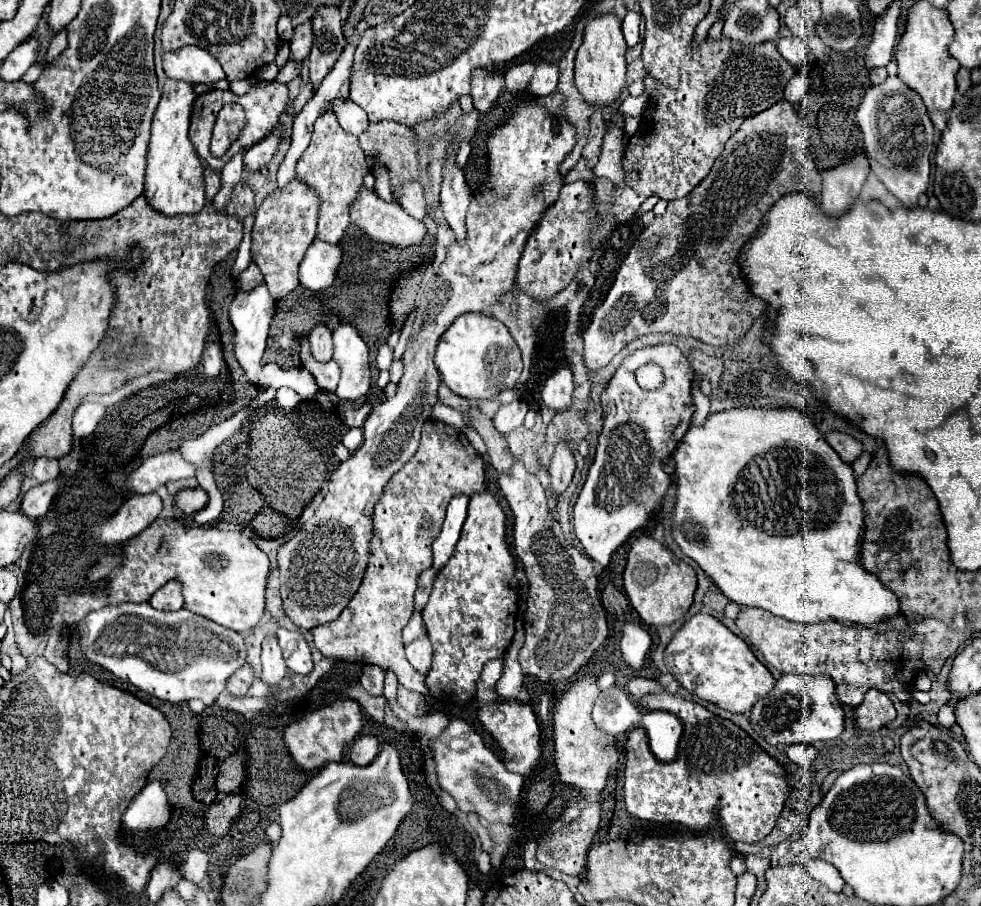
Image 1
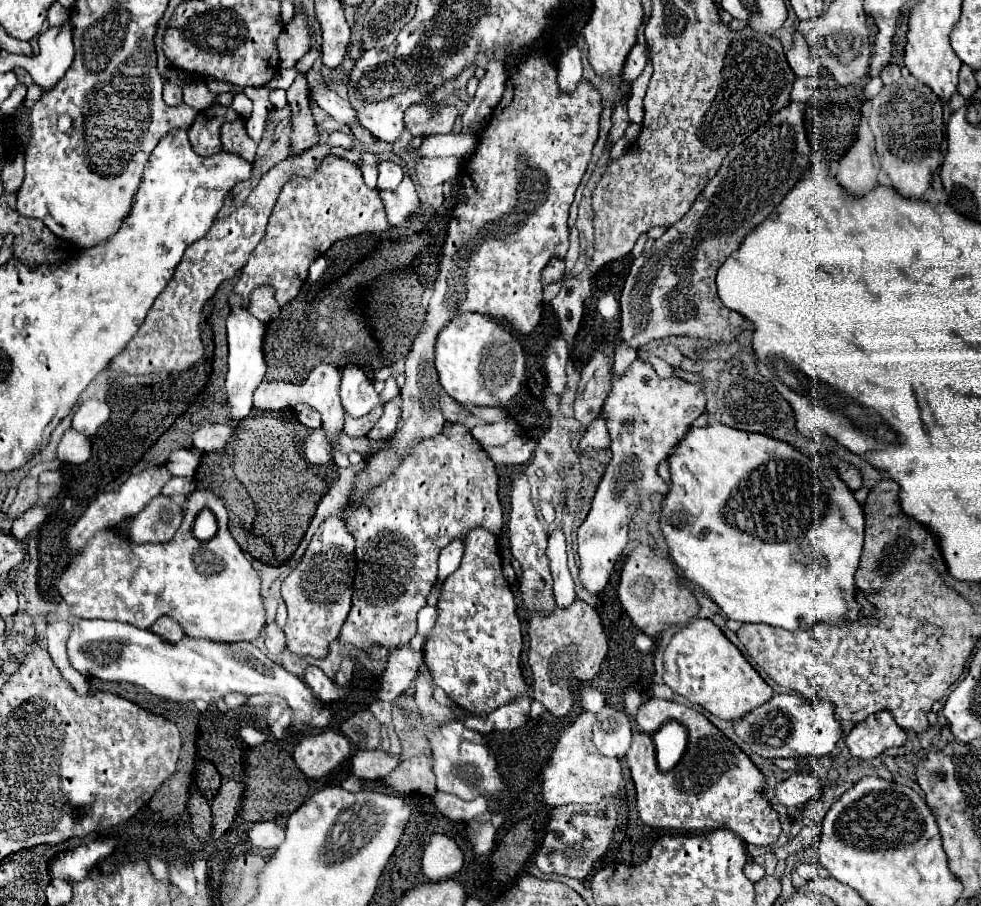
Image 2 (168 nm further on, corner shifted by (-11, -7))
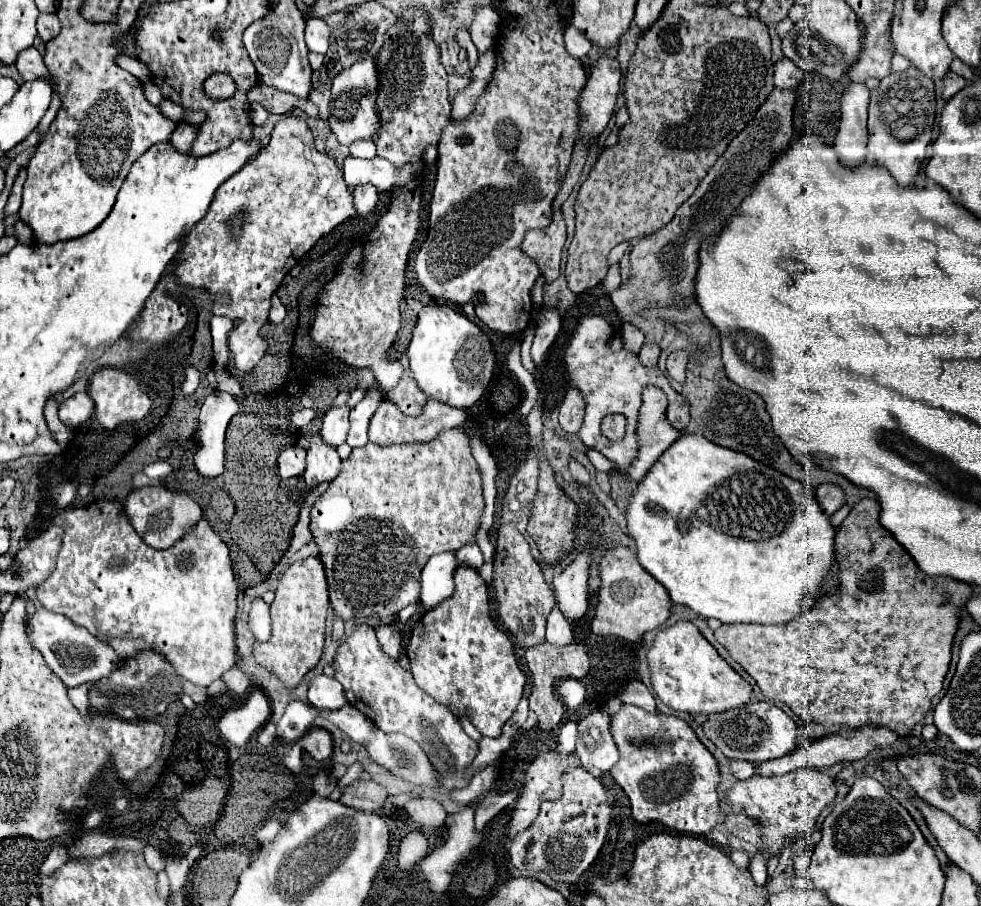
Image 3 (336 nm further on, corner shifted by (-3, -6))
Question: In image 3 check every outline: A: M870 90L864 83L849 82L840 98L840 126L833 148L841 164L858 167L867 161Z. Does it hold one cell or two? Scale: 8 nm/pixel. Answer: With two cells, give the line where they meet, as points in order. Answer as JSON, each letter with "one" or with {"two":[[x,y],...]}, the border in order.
{"A":"one"}

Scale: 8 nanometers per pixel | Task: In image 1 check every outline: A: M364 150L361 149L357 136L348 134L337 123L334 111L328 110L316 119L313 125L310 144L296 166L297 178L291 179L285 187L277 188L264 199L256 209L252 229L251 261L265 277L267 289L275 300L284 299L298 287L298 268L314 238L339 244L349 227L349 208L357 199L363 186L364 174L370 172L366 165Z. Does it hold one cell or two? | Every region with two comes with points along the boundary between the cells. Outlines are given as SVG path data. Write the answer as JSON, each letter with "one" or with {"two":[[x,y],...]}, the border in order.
{"A":{"two":[[297,178],[305,182],[318,196],[320,201],[316,223],[316,237]]}}

